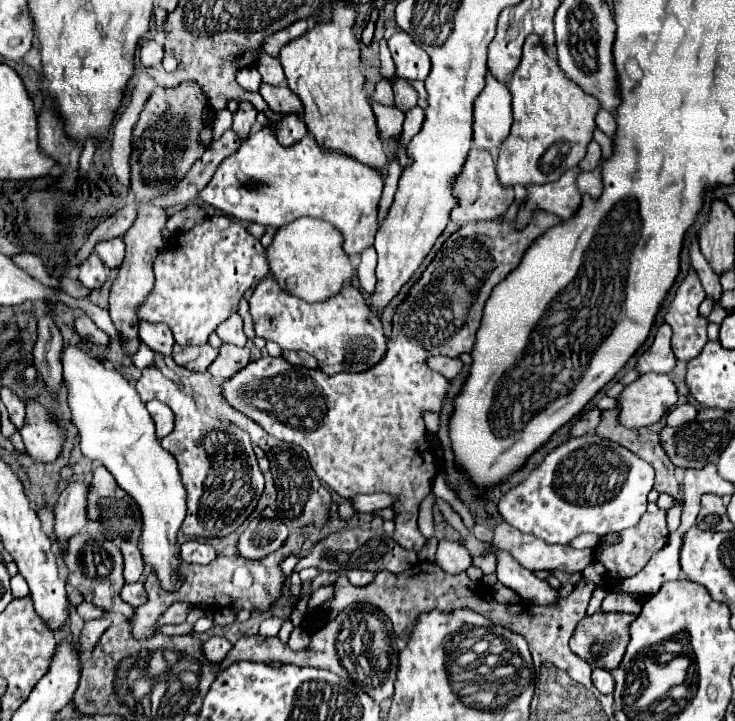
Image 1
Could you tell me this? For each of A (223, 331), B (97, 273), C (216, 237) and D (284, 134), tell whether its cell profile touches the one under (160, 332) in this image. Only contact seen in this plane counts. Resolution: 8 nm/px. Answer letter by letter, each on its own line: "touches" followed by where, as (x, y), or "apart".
A: apart
B: apart
C: touches (165, 326)
D: apart

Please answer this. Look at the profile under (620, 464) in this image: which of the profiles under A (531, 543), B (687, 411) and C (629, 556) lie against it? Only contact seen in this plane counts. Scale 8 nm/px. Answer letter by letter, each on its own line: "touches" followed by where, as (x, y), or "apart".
A: touches (533, 535)
B: apart
C: touches (638, 521)

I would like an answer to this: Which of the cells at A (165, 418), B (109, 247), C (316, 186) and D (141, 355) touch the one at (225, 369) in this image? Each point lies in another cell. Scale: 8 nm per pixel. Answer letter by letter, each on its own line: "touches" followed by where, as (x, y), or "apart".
A: apart
B: apart
C: apart
D: apart

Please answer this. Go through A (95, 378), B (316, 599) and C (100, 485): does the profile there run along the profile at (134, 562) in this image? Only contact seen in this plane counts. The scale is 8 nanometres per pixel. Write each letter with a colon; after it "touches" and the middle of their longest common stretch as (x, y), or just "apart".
A: touches (142, 555)
B: apart
C: touches (128, 541)

